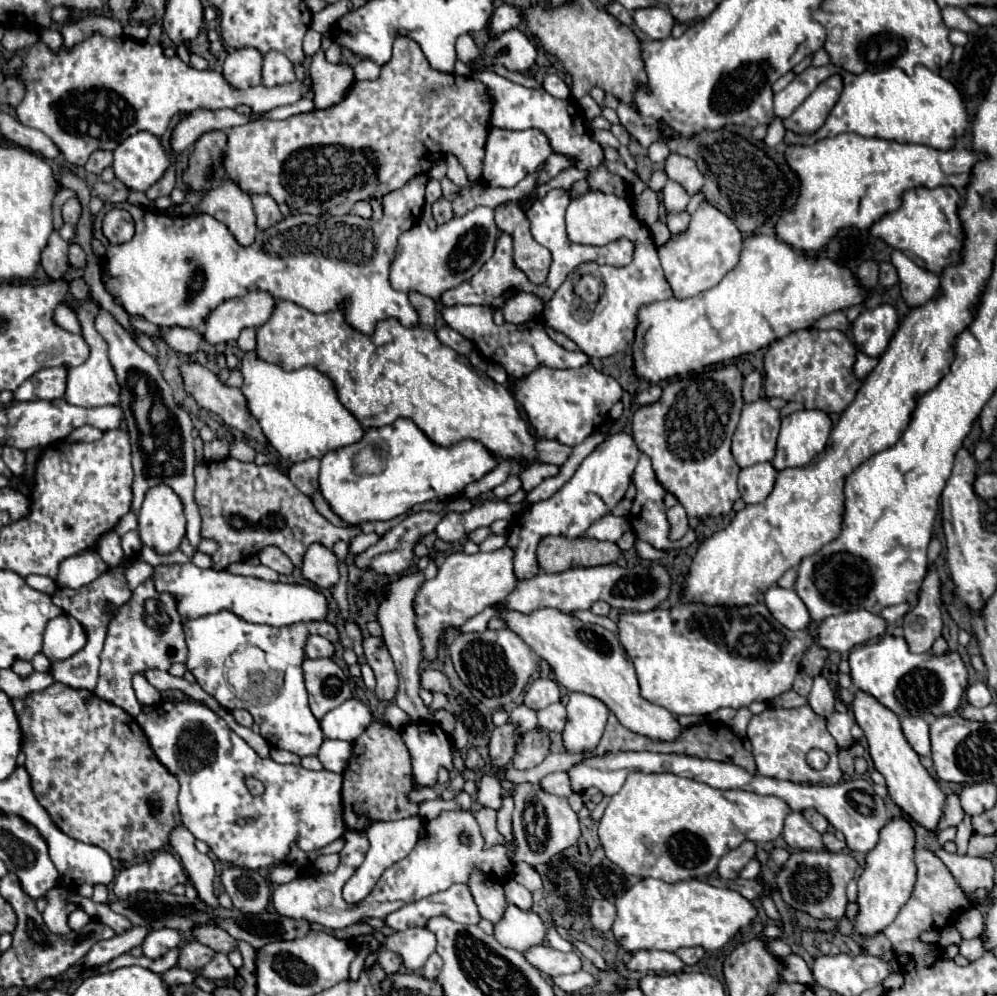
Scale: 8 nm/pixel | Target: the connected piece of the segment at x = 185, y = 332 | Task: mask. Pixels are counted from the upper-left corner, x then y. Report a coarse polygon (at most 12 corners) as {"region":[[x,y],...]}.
{"region":[[168,328],[166,344],[182,354],[194,354],[204,346],[198,330]]}

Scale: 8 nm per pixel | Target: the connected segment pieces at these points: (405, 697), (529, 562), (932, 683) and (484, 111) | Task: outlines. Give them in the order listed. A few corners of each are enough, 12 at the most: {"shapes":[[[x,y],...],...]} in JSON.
{"shapes":[[[418,568],[390,582],[378,608],[382,638],[400,678],[396,704],[410,722],[432,720],[420,698],[420,636],[414,594]],[[610,434],[552,498],[514,516],[518,580],[542,538],[582,538],[614,510],[640,450]],[[904,638],[862,644],[854,686],[898,716],[954,712],[968,686],[956,652]],[[410,38],[376,80],[226,130],[226,178],[348,214],[452,152],[480,180],[486,88]]]}

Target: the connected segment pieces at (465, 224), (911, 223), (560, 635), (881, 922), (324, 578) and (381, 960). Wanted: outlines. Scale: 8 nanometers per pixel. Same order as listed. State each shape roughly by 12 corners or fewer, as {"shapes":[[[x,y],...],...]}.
{"shapes":[[[476,206],[398,238],[390,284],[440,298],[492,258],[494,210]],[[904,192],[870,232],[942,274],[962,262],[962,196]],[[552,608],[502,612],[568,692],[654,742],[684,728],[640,696],[620,638]],[[894,818],[858,878],[860,936],[880,934],[916,882],[914,830]],[[312,544],[302,562],[302,576],[318,588],[340,580],[332,550]],[[390,950],[368,954],[366,968],[380,964],[386,974],[402,968],[402,958]]]}

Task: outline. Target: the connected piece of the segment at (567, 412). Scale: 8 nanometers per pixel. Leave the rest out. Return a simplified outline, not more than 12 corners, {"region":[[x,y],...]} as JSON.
{"region":[[592,364],[508,378],[540,438],[580,444],[622,396]]}

